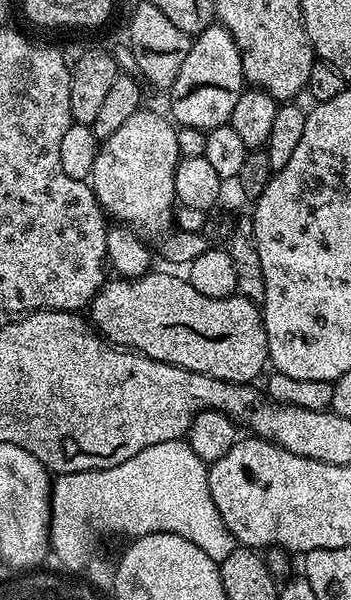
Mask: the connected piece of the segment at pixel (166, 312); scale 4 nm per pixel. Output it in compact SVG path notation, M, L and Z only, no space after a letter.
M150 272L141 278L132 279L117 276L114 277L114 279L114 282L113 279L106 281L105 285L102 286L99 293L95 295L87 307L87 314L90 314L88 314L88 317L91 319L93 329L96 330L106 342L118 348L128 348L136 353L145 354L151 360L159 360L160 362L171 364L172 366L182 366L184 370L206 374L207 376L218 378L224 382L252 383L254 380L257 380L253 378L259 377L261 369L267 366L269 362L269 349L267 348L267 332L265 331L263 310L260 305L257 305L251 299L242 296L234 296L232 298L203 296L199 292L195 292L193 285L184 277L176 278L173 274L156 274L156 272Z

